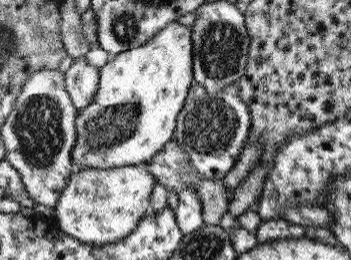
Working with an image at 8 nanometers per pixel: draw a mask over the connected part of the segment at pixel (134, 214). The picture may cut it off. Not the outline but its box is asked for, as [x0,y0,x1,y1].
[56,166,156,244]

